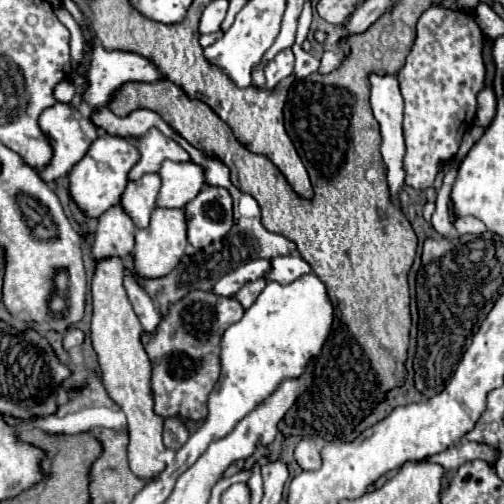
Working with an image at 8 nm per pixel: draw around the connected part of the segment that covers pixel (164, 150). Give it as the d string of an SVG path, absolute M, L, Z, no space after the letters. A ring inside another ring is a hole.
M150 128L144 136L136 138L136 148L140 152L140 160L130 170L130 180L138 180L144 174L158 172L164 160L172 160L172 162L190 160L186 150L180 144L176 144L172 138L166 138L158 128Z

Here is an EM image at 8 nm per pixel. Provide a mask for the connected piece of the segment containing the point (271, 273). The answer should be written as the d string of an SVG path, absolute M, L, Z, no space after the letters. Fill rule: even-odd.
M298 254L276 256L274 260L270 260L270 270L264 274L264 278L272 280L272 282L278 282L278 284L290 284L298 276L308 274L308 272L310 272L308 262L304 262Z

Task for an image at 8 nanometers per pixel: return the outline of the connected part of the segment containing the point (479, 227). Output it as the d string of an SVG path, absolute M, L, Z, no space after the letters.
M466 216L462 220L456 220L454 222L458 234L484 234L486 232L486 226L484 224L478 224L478 220L474 220L472 216Z

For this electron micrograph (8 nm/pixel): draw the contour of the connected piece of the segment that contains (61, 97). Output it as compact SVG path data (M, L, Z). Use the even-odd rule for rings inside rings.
M62 80L56 88L54 88L54 98L58 102L70 102L74 96L74 84L70 80Z

